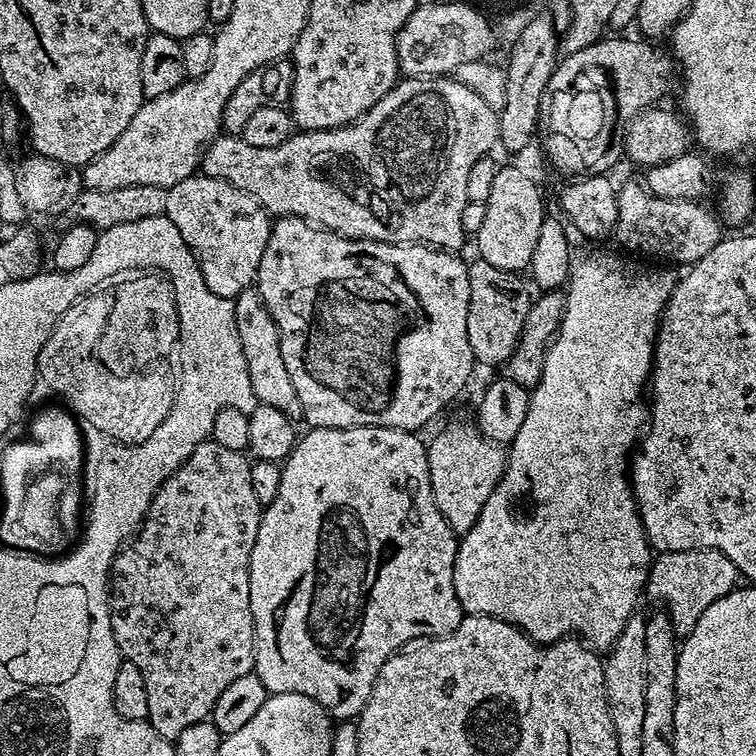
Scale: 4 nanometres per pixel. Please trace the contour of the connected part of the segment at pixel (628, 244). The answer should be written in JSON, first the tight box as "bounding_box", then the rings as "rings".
{"bounding_box":[615,183,722,266],"rings":[[[643,183],[620,184],[616,197],[618,198],[618,222],[616,223],[615,239],[620,239],[620,244],[624,248],[629,248],[629,253],[640,258],[653,256],[653,261],[667,262],[669,265],[684,264],[691,266],[697,264],[714,246],[722,239],[720,232],[720,220],[708,208],[703,208],[700,202],[693,200],[671,200],[670,198],[656,197],[649,192]]]}

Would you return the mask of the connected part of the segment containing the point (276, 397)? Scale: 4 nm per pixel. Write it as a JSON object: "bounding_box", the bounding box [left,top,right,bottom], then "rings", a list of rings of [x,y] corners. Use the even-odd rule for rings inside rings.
{"bounding_box":[234,287,299,417],"rings":[[[248,287],[235,296],[234,322],[238,326],[238,342],[242,342],[242,354],[246,354],[246,370],[250,374],[250,386],[254,386],[257,401],[282,410],[282,414],[287,416],[299,417],[298,394],[294,390],[294,382],[290,382],[286,362],[282,362],[278,326],[274,326],[274,320],[270,318],[270,312],[266,310],[255,287]]]}

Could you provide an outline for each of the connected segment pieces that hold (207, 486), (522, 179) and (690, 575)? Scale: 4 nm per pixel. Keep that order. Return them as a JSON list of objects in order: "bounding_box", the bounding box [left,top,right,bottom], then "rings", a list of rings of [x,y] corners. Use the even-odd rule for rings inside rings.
[{"bounding_box":[108,438,262,741],"rings":[[[210,438],[202,441],[188,455],[187,460],[167,476],[164,483],[152,492],[152,504],[148,507],[138,531],[116,553],[112,561],[110,573],[110,591],[108,594],[108,613],[110,626],[114,630],[114,642],[118,646],[124,660],[134,662],[138,670],[142,670],[142,678],[146,678],[146,706],[148,707],[148,723],[162,734],[162,738],[175,741],[186,726],[194,726],[194,722],[211,717],[214,702],[218,702],[218,694],[234,682],[234,678],[242,678],[256,666],[256,639],[254,638],[254,622],[250,614],[250,550],[254,546],[254,538],[258,534],[258,526],[262,515],[262,505],[254,494],[251,485],[251,468],[249,457],[244,452],[226,450],[226,446],[218,446]]]},{"bounding_box":[474,168,546,273],"rings":[[[504,168],[492,180],[492,189],[486,197],[486,218],[482,218],[482,226],[474,233],[479,259],[490,262],[490,266],[498,266],[498,270],[523,273],[529,267],[537,245],[538,234],[546,217],[544,200],[540,197],[540,188],[520,168]]]},{"bounding_box":[646,548,737,638],"rings":[[[695,548],[659,553],[651,561],[646,592],[647,595],[650,594],[654,599],[664,603],[661,604],[663,611],[672,619],[677,637],[683,638],[690,634],[690,630],[694,630],[706,606],[714,606],[718,598],[733,592],[737,584],[736,567],[734,562],[730,562],[730,558],[726,558],[726,554],[713,548]]]}]

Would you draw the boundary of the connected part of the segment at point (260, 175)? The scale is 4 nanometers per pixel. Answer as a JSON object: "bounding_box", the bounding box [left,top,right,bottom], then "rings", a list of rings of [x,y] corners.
{"bounding_box":[199,75,500,250],"rings":[[[451,75],[429,76],[427,78],[404,78],[383,96],[368,112],[350,124],[341,128],[327,128],[317,132],[297,131],[282,146],[273,148],[252,148],[250,142],[241,140],[236,134],[221,134],[211,140],[204,149],[199,162],[203,175],[220,177],[228,180],[236,188],[248,193],[268,214],[279,218],[282,216],[299,216],[327,231],[349,238],[359,238],[361,241],[379,240],[381,244],[426,244],[445,250],[460,250],[466,239],[462,226],[462,212],[468,205],[470,193],[468,183],[472,180],[472,167],[493,147],[497,147],[500,139],[500,117],[497,112],[486,104],[470,86],[458,82]]]}

